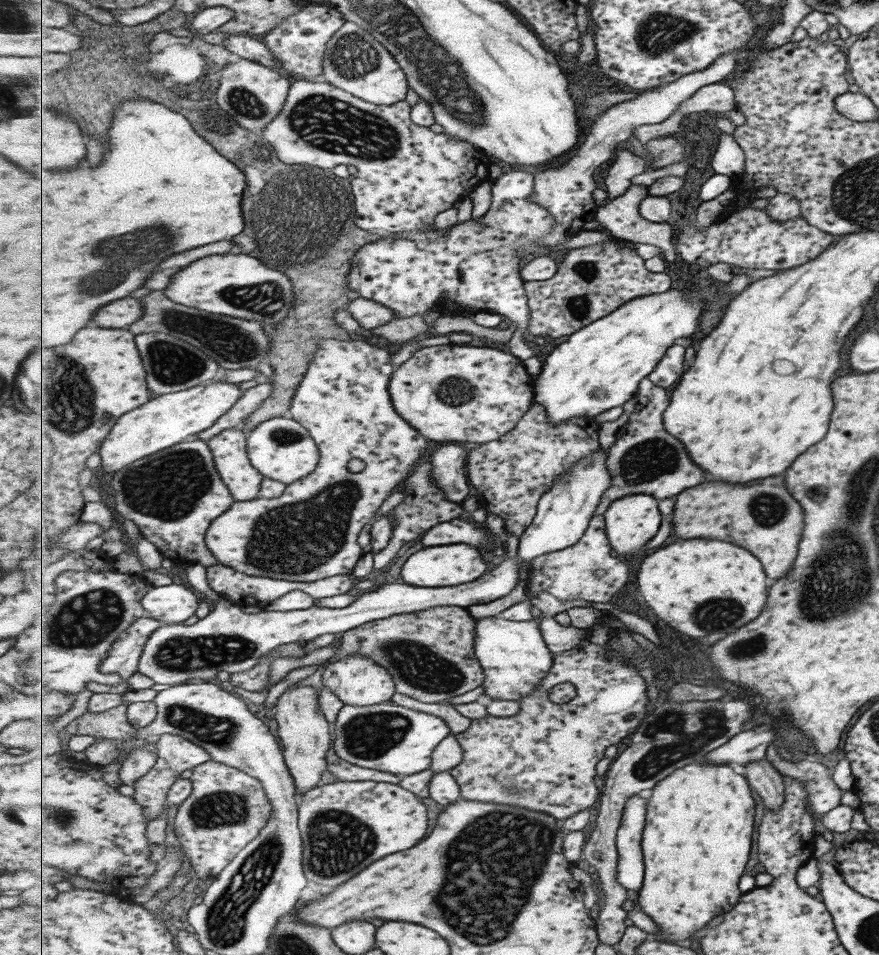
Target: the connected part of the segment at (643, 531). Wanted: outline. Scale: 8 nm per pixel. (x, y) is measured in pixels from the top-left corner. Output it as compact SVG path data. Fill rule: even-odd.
M631 494L615 500L606 512L606 532L614 550L625 556L637 556L661 530L663 514L659 512L657 500L647 494Z

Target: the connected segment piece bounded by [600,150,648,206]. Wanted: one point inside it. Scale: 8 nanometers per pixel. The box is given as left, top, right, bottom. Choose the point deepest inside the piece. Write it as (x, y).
(626, 166)

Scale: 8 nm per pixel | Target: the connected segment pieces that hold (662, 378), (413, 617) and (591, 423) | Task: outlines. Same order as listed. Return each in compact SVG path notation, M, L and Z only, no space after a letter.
M671 346L658 367L648 376L656 385L670 390L677 385L685 370L685 346Z
M439 606L417 613L396 615L391 618L364 623L362 626L349 630L347 633L343 634L341 640L342 652L344 652L343 657L359 654L365 655L365 657L371 657L371 659L377 661L379 665L383 665L383 667L389 669L392 676L394 676L396 692L400 692L401 694L412 696L417 700L433 704L443 703L444 700L449 700L449 698L453 698L453 696L461 696L461 694L465 694L465 692L471 692L471 690L475 690L475 688L482 687L482 685L485 683L485 670L476 653L475 644L477 638L478 620L476 620L476 618L470 614L468 609L461 606Z
M535 402L511 432L469 452L467 470L470 484L486 512L502 518L506 534L520 537L534 522L539 501L563 472L569 471L573 463L601 446L599 423L595 417L579 416L563 423L553 423L549 415L543 403Z

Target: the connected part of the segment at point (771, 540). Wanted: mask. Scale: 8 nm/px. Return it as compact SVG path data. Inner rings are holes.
M777 476L743 486L719 482L699 484L699 488L677 496L673 524L679 538L717 538L739 544L763 560L771 578L783 578L793 568L799 552L799 534L803 526L801 516L799 502L785 488L785 478ZM783 524L785 528L781 528Z

